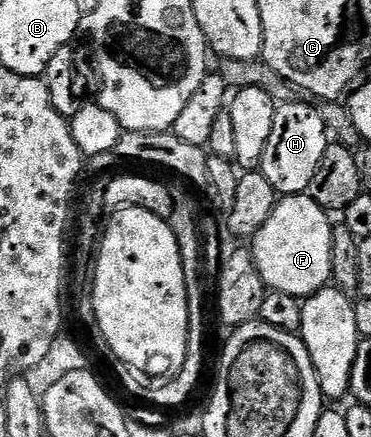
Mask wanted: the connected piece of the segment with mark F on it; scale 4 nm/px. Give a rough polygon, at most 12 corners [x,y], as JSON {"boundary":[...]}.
{"boundary":[[280,197],[249,249],[268,290],[332,281],[328,211]]}

